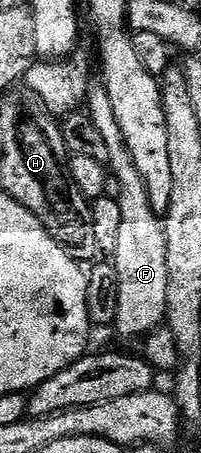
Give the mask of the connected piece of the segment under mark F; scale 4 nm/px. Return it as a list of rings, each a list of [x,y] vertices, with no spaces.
[[[98,82],[86,94],[85,111],[96,125],[96,131],[104,138],[108,146],[108,172],[118,183],[116,199],[120,206],[120,231],[112,253],[112,263],[118,275],[118,305],[113,327],[118,328],[122,336],[144,338],[156,328],[163,327],[168,302],[168,246],[164,220],[159,213],[152,210],[148,202],[148,190],[128,146],[124,134],[120,134],[120,122],[112,111],[112,98],[108,98],[105,83]]]

